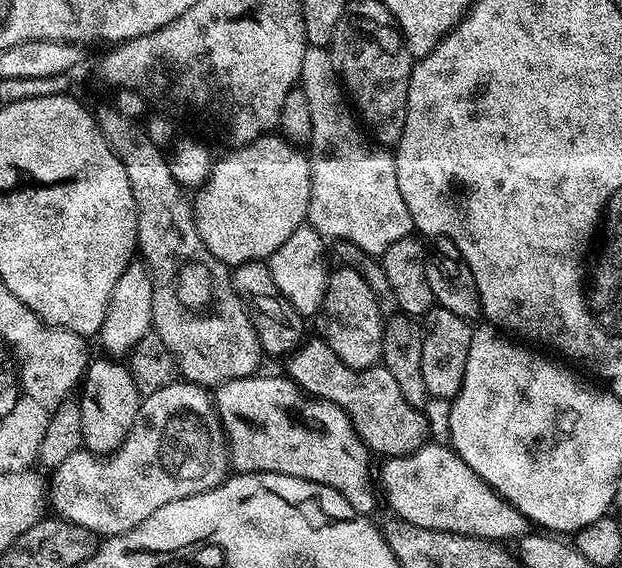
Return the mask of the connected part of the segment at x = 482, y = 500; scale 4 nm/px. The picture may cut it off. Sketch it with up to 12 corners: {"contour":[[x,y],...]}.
{"contour":[[452,447],[382,464],[392,515],[513,542],[530,531]]}

